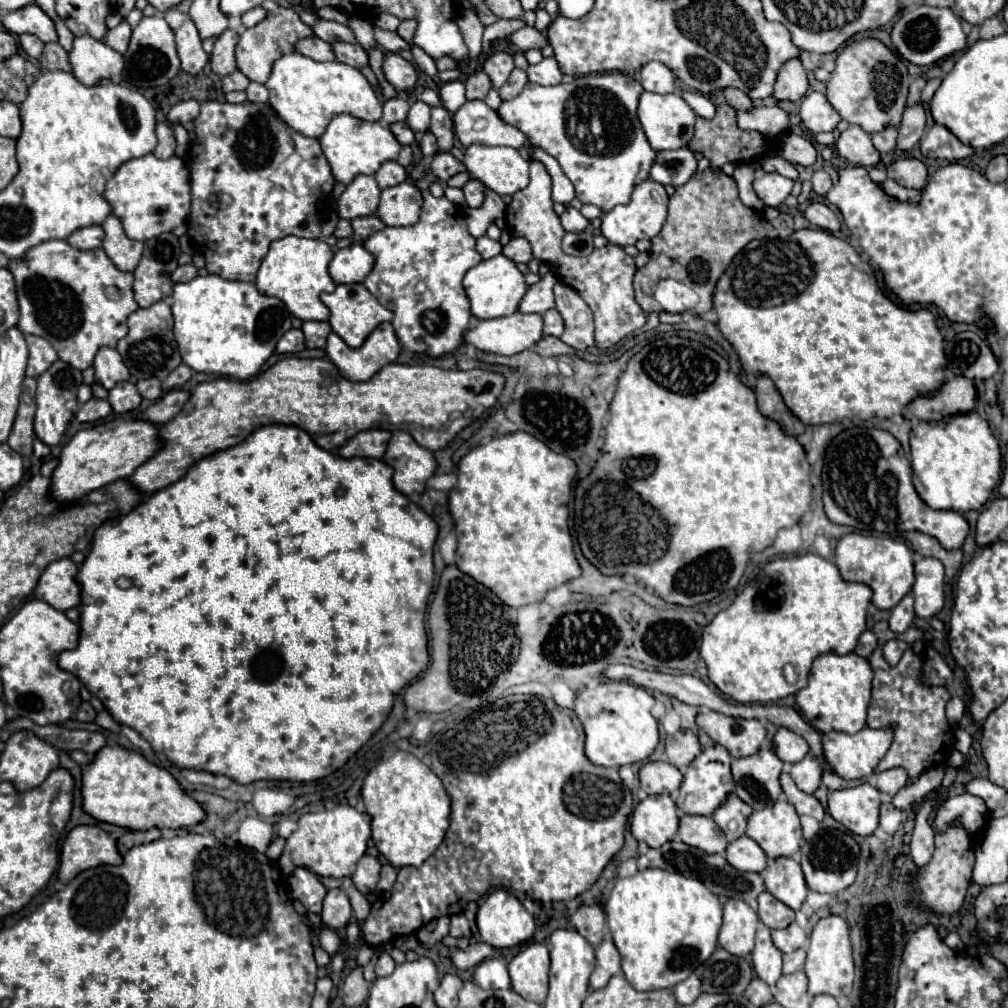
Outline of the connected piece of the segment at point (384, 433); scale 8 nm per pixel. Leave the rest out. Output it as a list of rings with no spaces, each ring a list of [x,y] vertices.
[[[371,428],[355,434],[353,438],[347,440],[345,446],[341,446],[339,454],[343,458],[353,458],[353,456],[369,456],[369,458],[383,458],[387,450],[387,442],[391,438],[389,430],[383,428]]]

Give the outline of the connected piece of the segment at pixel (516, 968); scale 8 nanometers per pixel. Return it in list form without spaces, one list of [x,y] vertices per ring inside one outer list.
[[[533,942],[509,962],[511,988],[525,1000],[543,1004],[547,998],[549,950],[545,944]]]

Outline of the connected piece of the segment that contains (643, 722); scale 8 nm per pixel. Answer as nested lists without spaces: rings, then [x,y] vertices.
[[[607,680],[595,688],[581,688],[573,712],[585,730],[585,754],[595,766],[625,766],[647,760],[659,744],[657,720],[651,714],[655,698],[641,686]]]

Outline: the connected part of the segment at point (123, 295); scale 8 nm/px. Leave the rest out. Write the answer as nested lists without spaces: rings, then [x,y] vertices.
[[[47,240],[27,250],[23,258],[11,260],[7,268],[17,286],[17,328],[23,334],[47,338],[47,342],[51,342],[51,346],[57,350],[57,356],[77,370],[89,368],[101,346],[115,348],[117,342],[127,334],[127,316],[139,308],[133,300],[133,274],[117,270],[101,248],[77,250],[69,246],[67,240]]]

